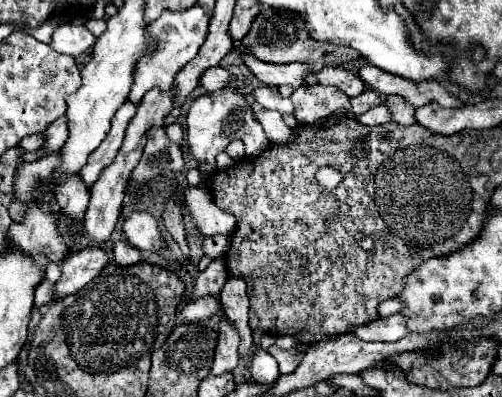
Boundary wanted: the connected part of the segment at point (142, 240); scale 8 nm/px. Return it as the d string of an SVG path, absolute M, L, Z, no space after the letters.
M133 210L123 224L127 240L143 252L159 252L161 234L157 220L143 210Z

